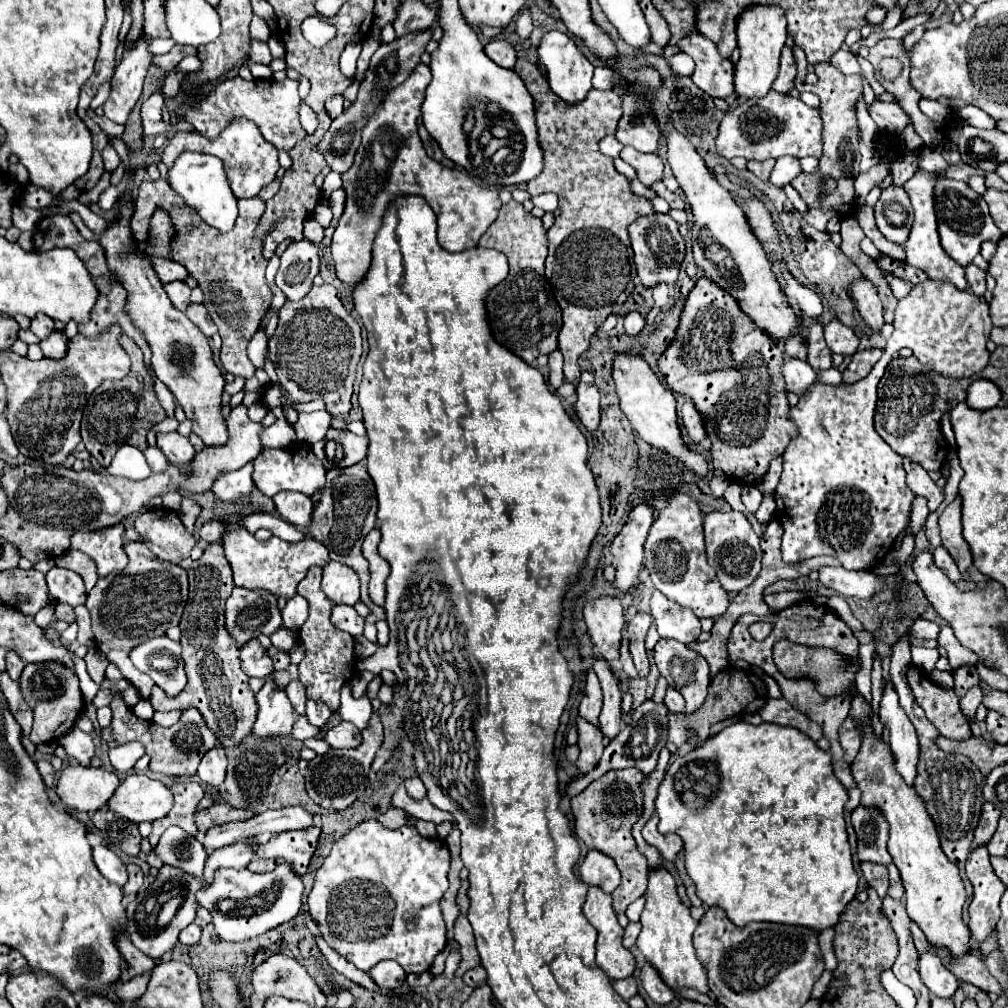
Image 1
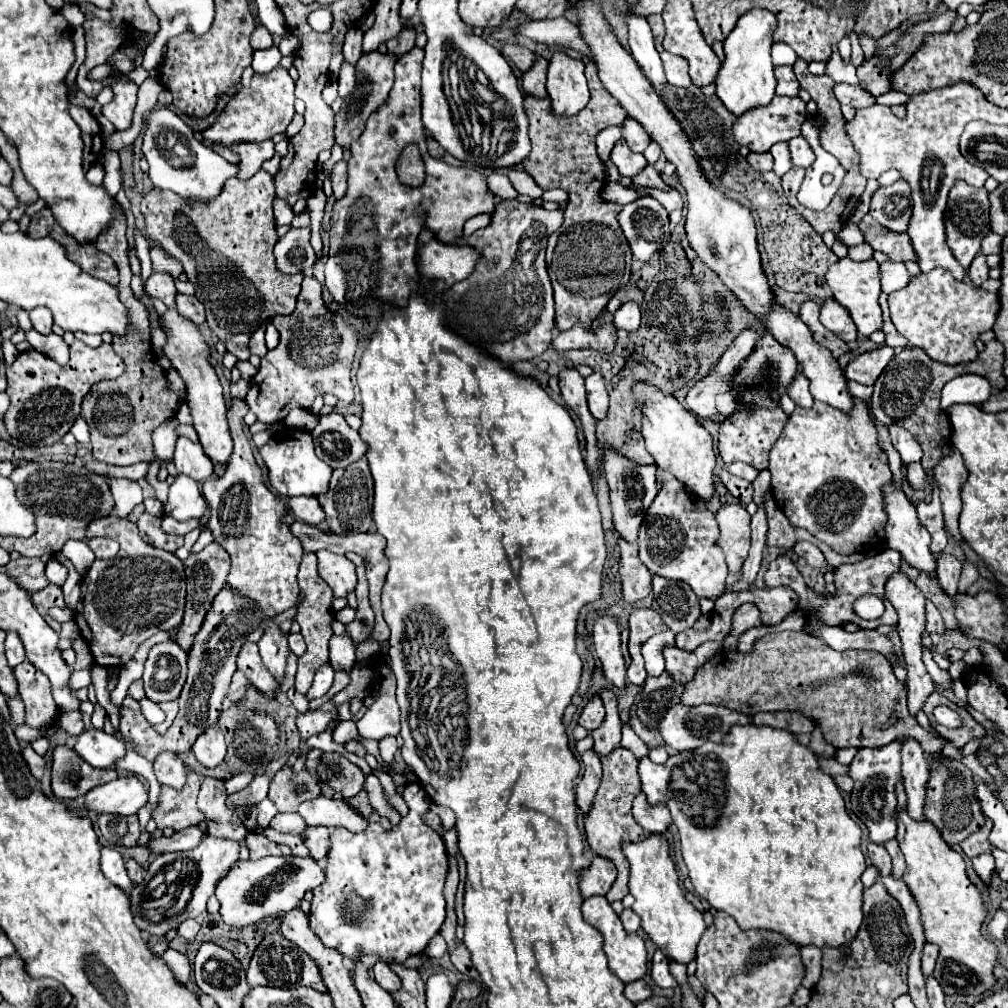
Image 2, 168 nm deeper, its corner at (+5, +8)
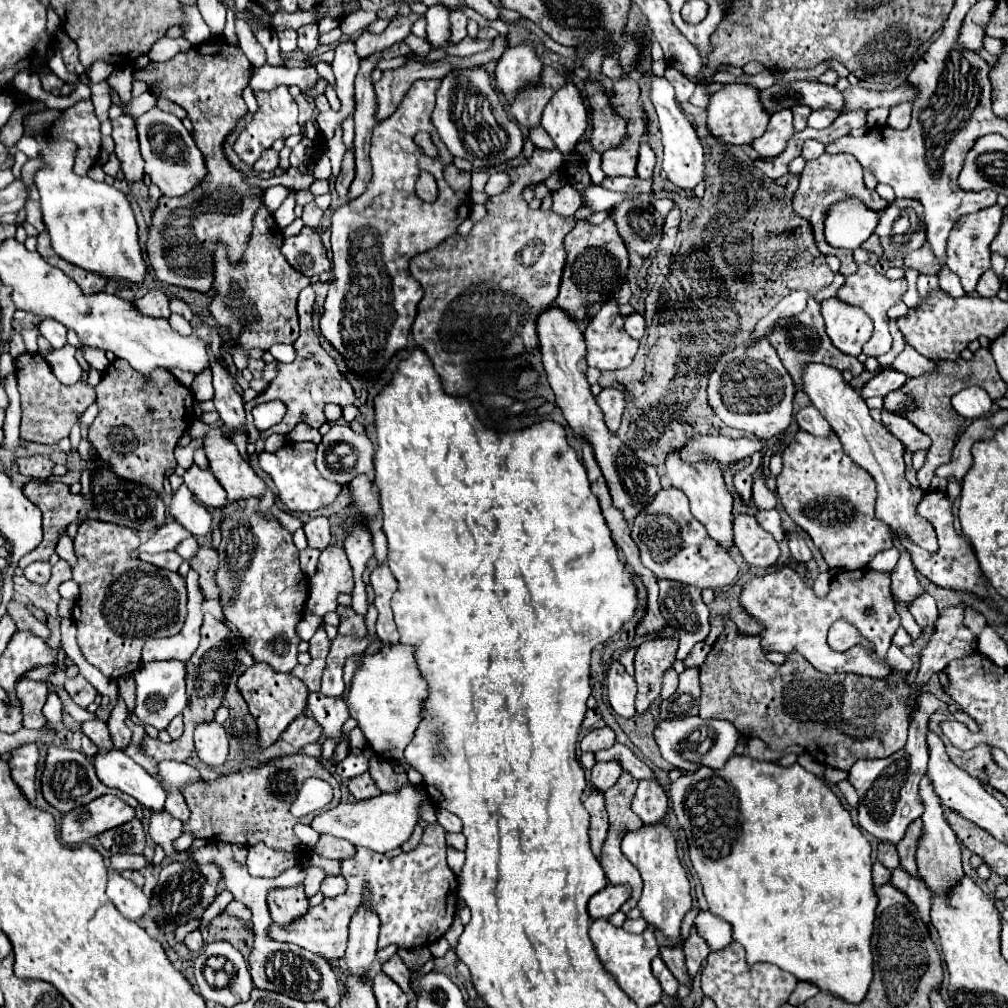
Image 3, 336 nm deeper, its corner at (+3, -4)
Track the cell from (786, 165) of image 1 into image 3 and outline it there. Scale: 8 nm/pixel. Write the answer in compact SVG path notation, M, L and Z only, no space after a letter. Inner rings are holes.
M806 141L802 147L802 157L806 161L818 159L822 153L824 153L824 143L818 143L818 141Z

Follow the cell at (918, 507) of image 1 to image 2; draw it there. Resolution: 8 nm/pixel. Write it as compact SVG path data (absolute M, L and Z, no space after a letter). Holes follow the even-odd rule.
M914 463L912 467L908 467L908 481L910 481L910 485L914 485L918 489L926 489L926 473L920 463Z

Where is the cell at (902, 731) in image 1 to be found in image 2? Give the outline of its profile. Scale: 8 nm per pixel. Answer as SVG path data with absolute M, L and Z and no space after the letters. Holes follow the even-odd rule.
M904 737L902 747L902 777L908 793L908 813L916 821L928 821L924 815L926 783L930 779L930 761L918 741Z

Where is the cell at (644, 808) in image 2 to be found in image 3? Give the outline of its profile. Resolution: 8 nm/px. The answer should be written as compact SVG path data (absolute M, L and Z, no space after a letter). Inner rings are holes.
M640 781L632 801L632 811L642 819L644 825L658 825L668 813L668 797L658 783Z

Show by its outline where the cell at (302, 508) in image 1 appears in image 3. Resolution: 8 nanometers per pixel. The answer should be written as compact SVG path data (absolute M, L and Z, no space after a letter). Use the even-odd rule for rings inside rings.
M314 517L308 523L304 523L304 533L308 537L308 545L320 551L330 543L330 525L326 517Z

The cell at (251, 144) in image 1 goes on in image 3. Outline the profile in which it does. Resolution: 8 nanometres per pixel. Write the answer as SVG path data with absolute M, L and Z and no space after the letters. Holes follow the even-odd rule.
M268 149L268 151L264 151L262 155L260 155L260 159L254 163L254 169L256 171L266 171L266 173L270 173L270 171L274 171L278 167L278 153L274 151L274 149Z

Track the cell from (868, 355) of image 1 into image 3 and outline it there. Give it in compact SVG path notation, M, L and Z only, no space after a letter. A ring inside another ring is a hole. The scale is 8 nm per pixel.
M882 369L880 373L876 373L862 389L860 389L860 395L864 399L868 397L886 397L890 391L894 391L896 387L902 387L904 381L908 377L896 369Z

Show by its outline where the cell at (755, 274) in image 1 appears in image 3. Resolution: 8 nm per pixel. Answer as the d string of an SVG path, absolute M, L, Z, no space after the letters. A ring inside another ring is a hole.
M808 363L802 367L802 381L804 381L802 391L810 397L812 405L820 411L820 415L830 423L834 433L840 437L844 451L850 455L852 461L856 461L862 469L866 469L874 477L878 485L876 517L884 521L898 537L904 535L918 547L934 553L938 549L934 529L924 517L916 513L916 507L924 497L924 491L912 487L904 477L904 459L902 459L904 445L882 425L872 421L864 399L844 381L840 371L822 363Z

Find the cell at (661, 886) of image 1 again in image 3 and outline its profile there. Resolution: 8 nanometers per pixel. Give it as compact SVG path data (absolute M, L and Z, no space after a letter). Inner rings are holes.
M660 823L652 827L642 827L636 833L628 833L622 839L622 853L640 871L644 881L644 889L638 899L638 909L642 911L642 919L648 925L652 925L656 931L662 931L672 945L680 945L682 921L692 907L692 897L690 897L690 883L684 867L680 865L676 853L676 841L670 829Z

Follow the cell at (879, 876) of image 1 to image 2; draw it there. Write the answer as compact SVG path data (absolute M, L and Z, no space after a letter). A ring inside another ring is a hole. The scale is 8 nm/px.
M870 843L868 845L868 857L872 861L874 867L878 867L880 875L886 877L892 873L892 861L890 861L890 855L888 851L884 849L884 845L876 845L876 843Z

